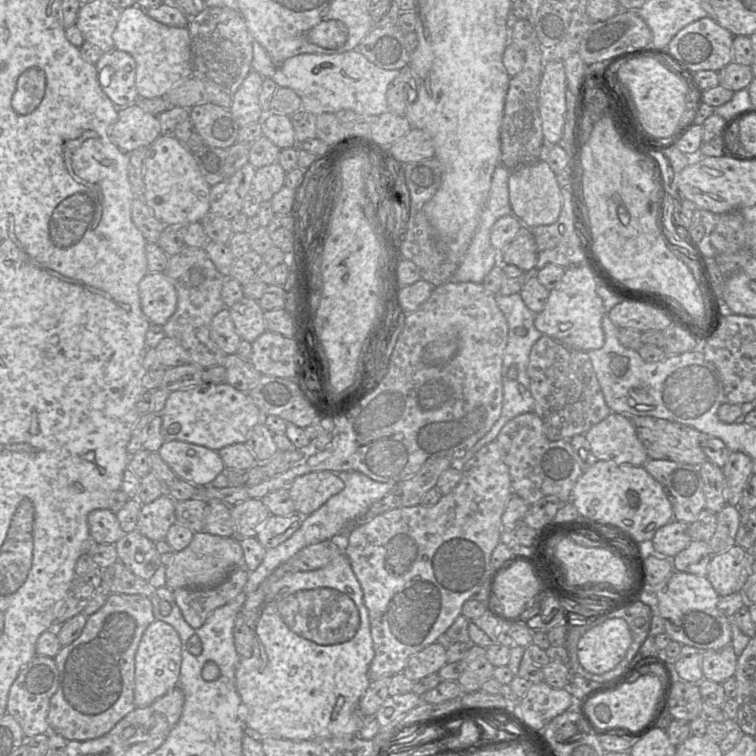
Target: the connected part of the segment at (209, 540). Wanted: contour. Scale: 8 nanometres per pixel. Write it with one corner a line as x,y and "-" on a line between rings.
205,531
194,533
190,544
181,551
175,552
166,566
165,586
171,590
183,587
209,589
222,584
230,573
244,565
244,555
235,536
223,537

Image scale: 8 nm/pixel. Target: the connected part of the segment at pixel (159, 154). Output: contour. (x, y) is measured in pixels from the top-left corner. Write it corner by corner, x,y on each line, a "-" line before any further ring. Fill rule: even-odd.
160,135
149,147
144,159
142,199
155,217
166,226
180,226
201,219
210,211
211,186
202,175
194,154
174,135

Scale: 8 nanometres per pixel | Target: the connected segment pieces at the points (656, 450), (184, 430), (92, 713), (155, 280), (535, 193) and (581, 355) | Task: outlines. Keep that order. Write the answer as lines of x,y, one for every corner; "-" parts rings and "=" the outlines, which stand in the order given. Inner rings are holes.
650,416
631,417
649,459
700,466
707,460
702,443
710,436
693,427
=
226,382
201,383
170,392
160,415
165,441
184,441
215,451
235,443
245,443
252,429
264,417
248,393
=
111,593
104,605
88,617
80,636
69,645
61,647
54,657
59,672
59,684
50,699
48,723
51,733
58,733
67,741
99,738
136,708
135,654
143,633
154,620
149,597
123,593
=
148,272
139,283
139,298
151,324
164,326
177,308
177,291
165,272
=
544,158
510,170
508,192
512,214
527,228
550,225
558,220
563,199
556,177
=
543,335
530,351
527,374
534,398
534,413
542,420
544,432
551,441
570,440
575,435
585,434
612,413
588,352
570,348

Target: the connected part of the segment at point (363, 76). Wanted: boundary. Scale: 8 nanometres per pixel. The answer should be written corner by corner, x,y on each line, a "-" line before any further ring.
253,41
252,70
272,79
278,87
292,89
302,100
302,109
315,116
336,114
342,109
354,111
358,117
379,116
389,111
386,93
400,70
386,70
370,62
357,50
339,54
304,53
287,59
281,67
272,63
265,49

